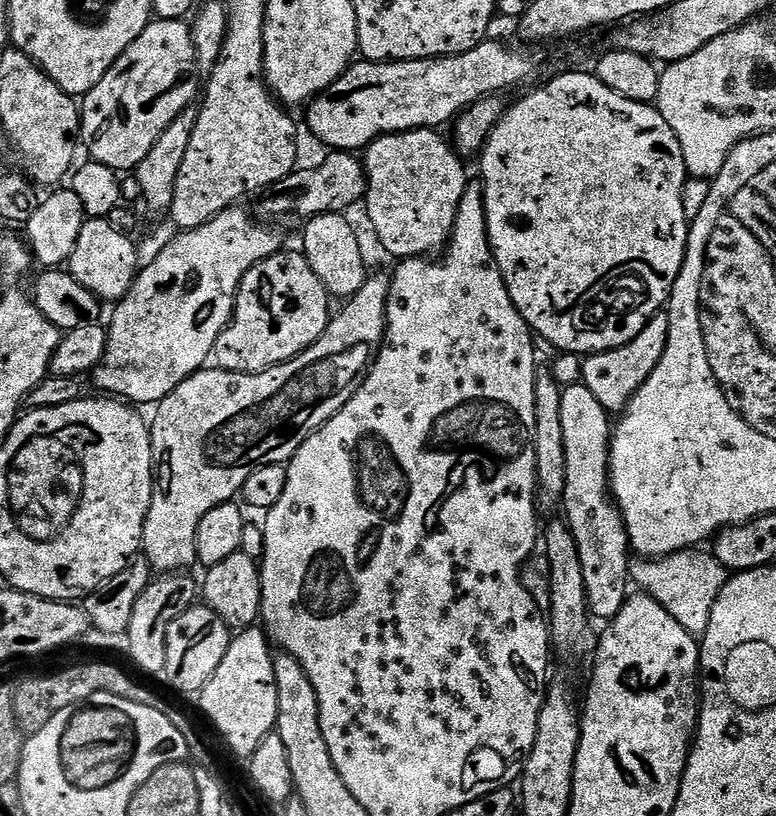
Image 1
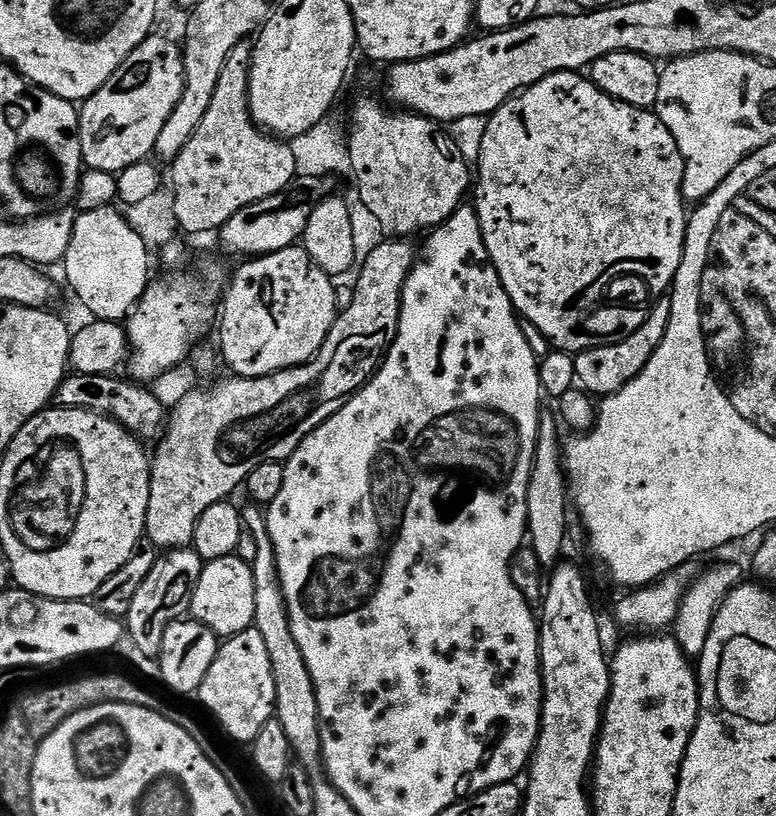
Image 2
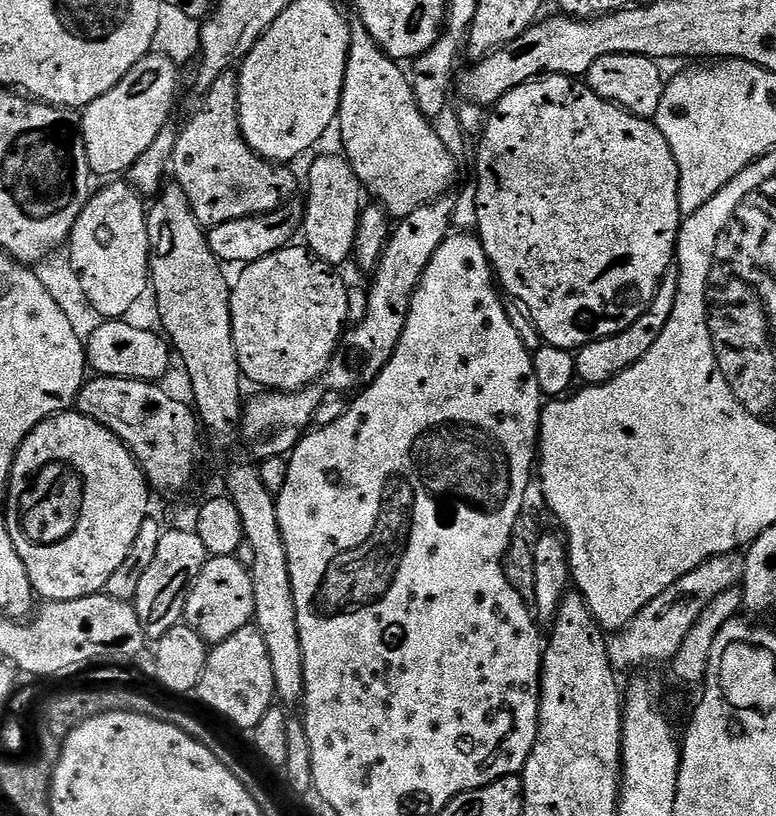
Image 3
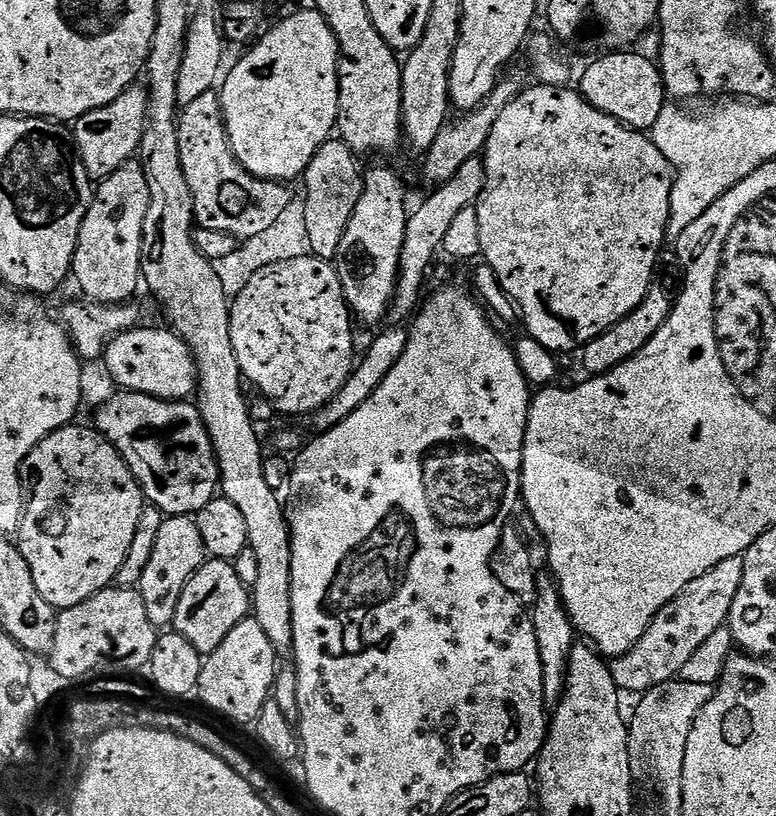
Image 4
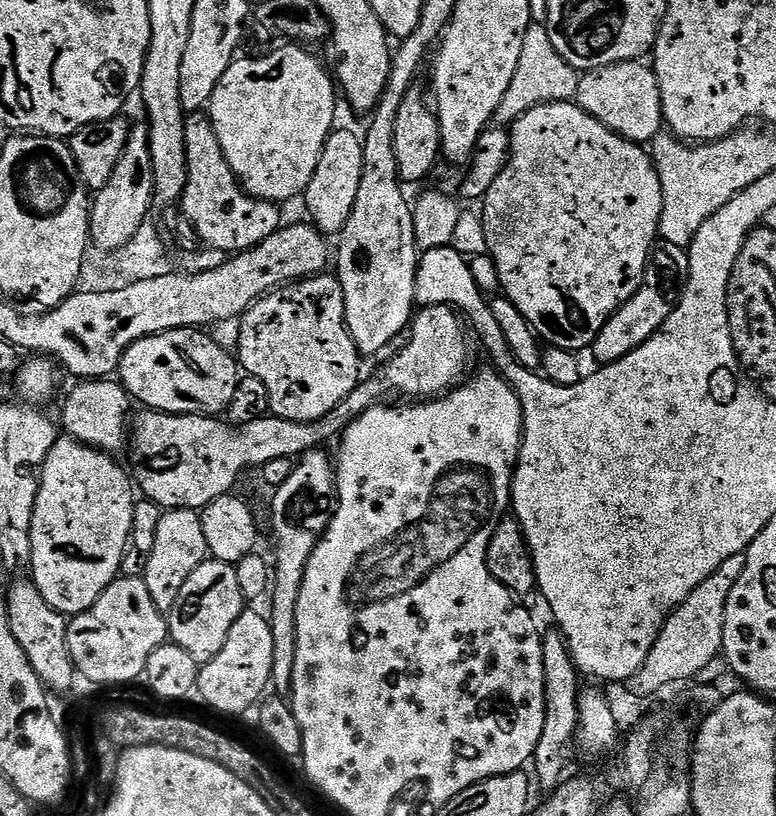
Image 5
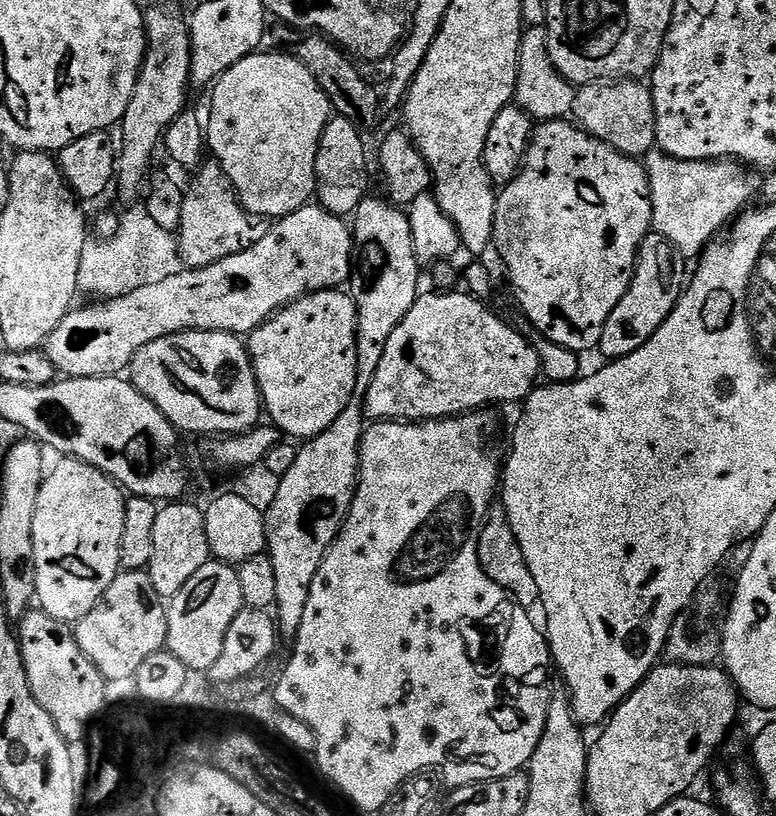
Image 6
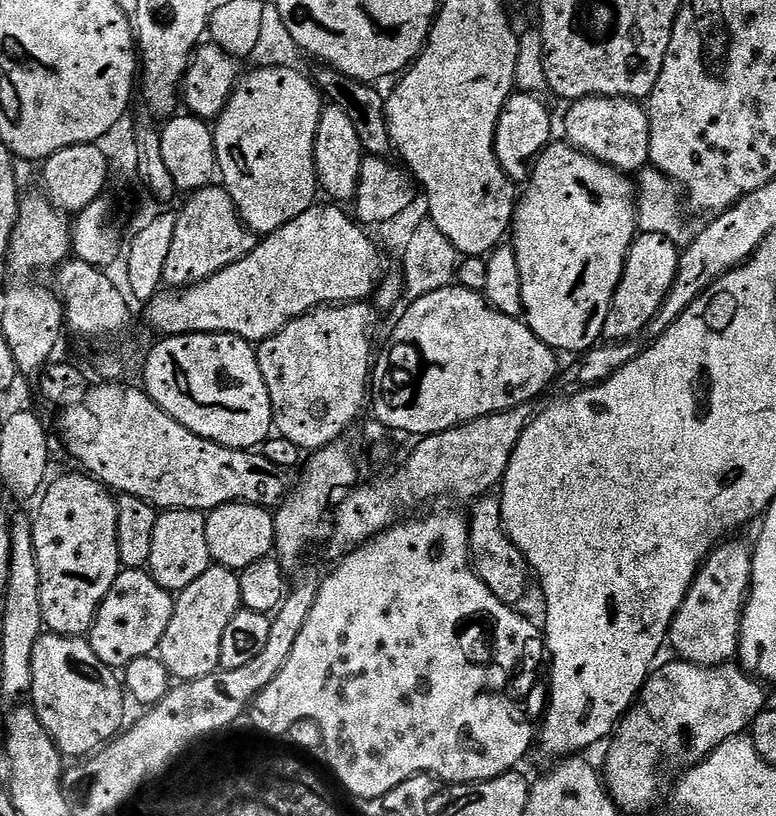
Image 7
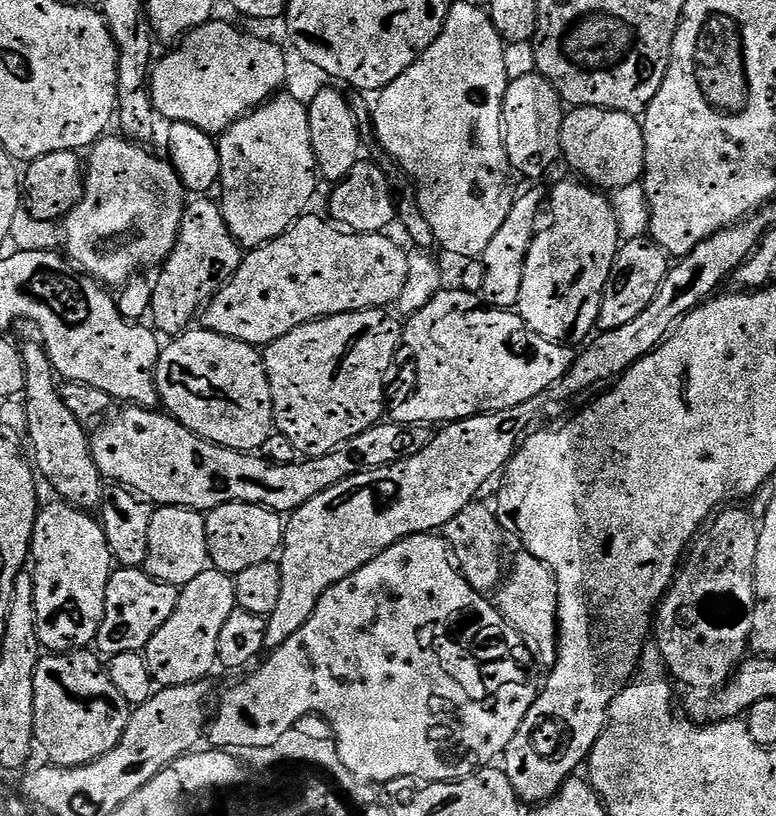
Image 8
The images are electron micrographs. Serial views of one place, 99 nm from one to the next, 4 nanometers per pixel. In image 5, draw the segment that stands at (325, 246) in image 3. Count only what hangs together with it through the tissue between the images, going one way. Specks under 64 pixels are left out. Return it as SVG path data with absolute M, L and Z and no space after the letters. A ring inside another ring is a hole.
M333 130L328 133L328 141L324 144L322 154L318 158L318 166L314 170L314 178L310 178L310 186L304 192L307 219L332 238L339 234L350 218L350 210L354 210L354 198L358 198L358 186L362 183L362 140L352 132Z

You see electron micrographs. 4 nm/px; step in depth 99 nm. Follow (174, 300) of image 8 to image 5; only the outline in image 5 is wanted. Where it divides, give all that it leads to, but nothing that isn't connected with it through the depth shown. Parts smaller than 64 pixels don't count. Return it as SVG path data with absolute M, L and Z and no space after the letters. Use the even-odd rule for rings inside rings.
M189 115L184 125L188 167L188 181L182 197L184 217L200 235L201 245L227 254L239 254L247 252L249 248L257 248L266 238L280 231L280 208L273 201L258 200L244 191L244 185L232 173L218 146L214 126L207 115Z

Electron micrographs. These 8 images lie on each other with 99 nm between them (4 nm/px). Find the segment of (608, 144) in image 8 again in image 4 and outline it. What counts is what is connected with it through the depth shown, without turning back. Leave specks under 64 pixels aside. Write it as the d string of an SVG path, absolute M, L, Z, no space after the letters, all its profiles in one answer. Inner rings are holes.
M637 50L609 52L595 57L596 60L580 76L578 91L590 106L602 110L610 118L622 122L628 128L647 133L658 122L666 103L664 75L655 59L647 60Z

